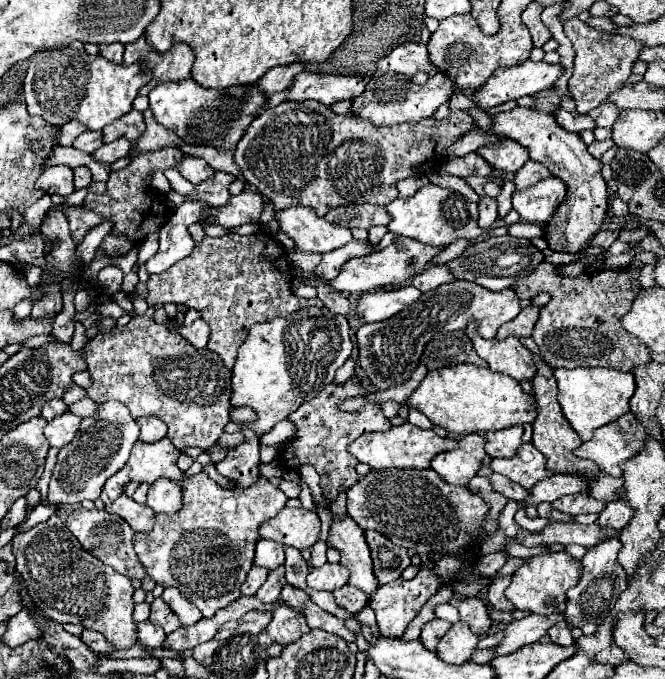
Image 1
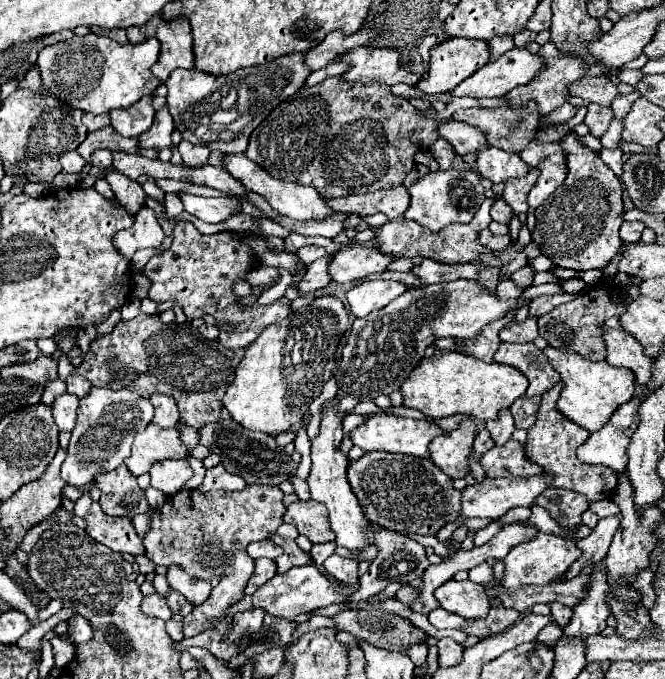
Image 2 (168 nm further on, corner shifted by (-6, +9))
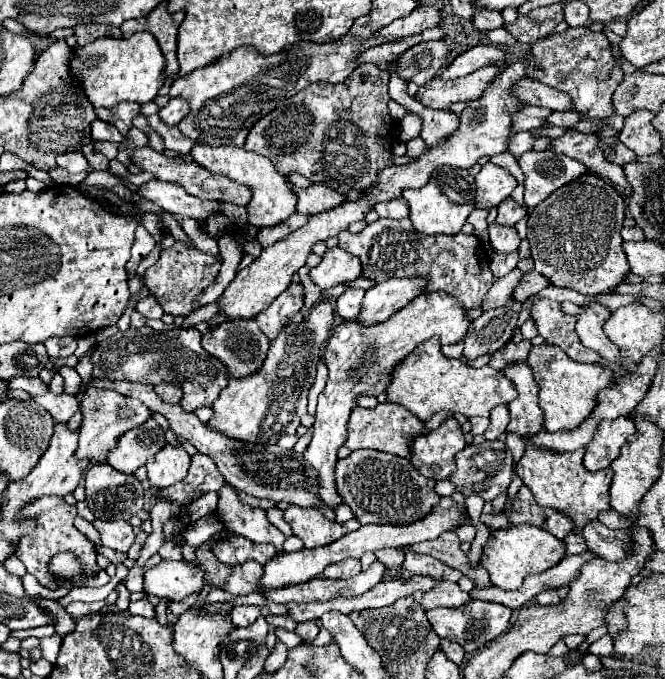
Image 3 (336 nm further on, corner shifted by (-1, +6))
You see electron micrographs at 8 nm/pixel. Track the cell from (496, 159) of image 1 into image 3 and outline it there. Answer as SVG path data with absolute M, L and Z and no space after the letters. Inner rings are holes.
M491 162L481 168L481 172L475 176L475 182L477 182L475 208L487 208L487 210L499 206L505 198L509 198L517 186L509 170L495 166Z

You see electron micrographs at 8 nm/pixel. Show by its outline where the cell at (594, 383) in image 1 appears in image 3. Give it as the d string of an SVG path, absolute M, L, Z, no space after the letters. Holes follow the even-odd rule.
M551 344L533 346L527 356L527 364L531 366L533 376L541 388L539 404L545 414L547 432L577 428L597 404L597 392L609 386L609 382L613 382L613 372L607 366L575 362L559 346L551 346Z

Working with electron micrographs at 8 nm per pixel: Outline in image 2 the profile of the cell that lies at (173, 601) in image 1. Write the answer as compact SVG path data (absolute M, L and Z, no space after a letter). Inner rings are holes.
M168 567L166 579L172 585L172 589L182 593L192 605L204 603L210 595L210 583L188 577L188 573L184 573L180 567Z

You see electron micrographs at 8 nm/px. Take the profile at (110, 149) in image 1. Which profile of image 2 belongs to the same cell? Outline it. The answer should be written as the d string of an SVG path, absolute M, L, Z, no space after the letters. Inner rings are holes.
M164 107L162 111L156 113L156 119L154 119L150 131L146 131L146 135L138 135L140 147L160 150L162 150L162 147L170 147L170 145L172 145L172 141L170 141L172 129L174 129L172 117L170 117L168 109Z

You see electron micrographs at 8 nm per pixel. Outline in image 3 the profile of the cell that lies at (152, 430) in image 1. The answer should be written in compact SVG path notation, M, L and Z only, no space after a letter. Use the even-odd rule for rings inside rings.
M161 382L155 386L155 392L171 404L177 404L181 400L181 386L173 386L173 382Z

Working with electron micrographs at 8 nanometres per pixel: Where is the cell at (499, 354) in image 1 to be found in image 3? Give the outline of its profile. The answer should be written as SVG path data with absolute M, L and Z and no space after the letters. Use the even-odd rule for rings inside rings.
M525 362L505 368L505 376L511 380L515 390L519 392L513 402L509 402L511 422L507 432L515 432L521 438L535 436L543 430L543 410L539 406L539 384L535 382L531 368Z

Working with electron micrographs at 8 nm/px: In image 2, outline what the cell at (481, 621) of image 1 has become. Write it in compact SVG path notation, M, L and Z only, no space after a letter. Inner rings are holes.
M446 581L434 591L440 607L464 617L464 619L484 619L490 611L486 591L480 583L472 581Z

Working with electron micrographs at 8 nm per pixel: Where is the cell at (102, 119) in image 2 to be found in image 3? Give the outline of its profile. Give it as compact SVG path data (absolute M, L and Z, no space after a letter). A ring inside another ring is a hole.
M97 120L91 124L91 134L93 134L93 140L111 140L111 142L125 142L125 138L113 128L109 126L109 122L103 122L103 120Z

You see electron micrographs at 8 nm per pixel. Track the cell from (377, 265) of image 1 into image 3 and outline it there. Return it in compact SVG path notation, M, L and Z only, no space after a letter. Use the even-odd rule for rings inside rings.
M341 248L327 250L321 264L311 268L311 272L309 272L311 282L317 284L321 290L333 288L333 286L343 284L347 280L355 280L359 276L361 276L359 258L341 250Z

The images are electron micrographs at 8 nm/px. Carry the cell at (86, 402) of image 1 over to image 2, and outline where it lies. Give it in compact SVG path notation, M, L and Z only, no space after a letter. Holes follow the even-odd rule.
M76 375L76 377L70 377L68 379L68 393L74 393L76 397L86 397L88 395L88 391L90 391L92 385L90 385L90 381L88 379L82 379L80 375Z

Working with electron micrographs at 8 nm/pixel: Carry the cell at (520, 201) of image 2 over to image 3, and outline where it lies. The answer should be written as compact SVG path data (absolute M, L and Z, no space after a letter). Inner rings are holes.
M507 198L505 202L501 202L501 206L497 208L497 224L501 226L515 226L521 218L525 218L525 208L517 206L511 198Z

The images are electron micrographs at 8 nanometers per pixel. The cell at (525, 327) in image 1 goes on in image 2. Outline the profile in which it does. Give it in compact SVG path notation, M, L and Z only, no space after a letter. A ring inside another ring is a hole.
M526 317L526 321L510 321L502 331L500 331L500 341L512 341L512 343L528 343L538 337L538 327L536 327L536 317Z

